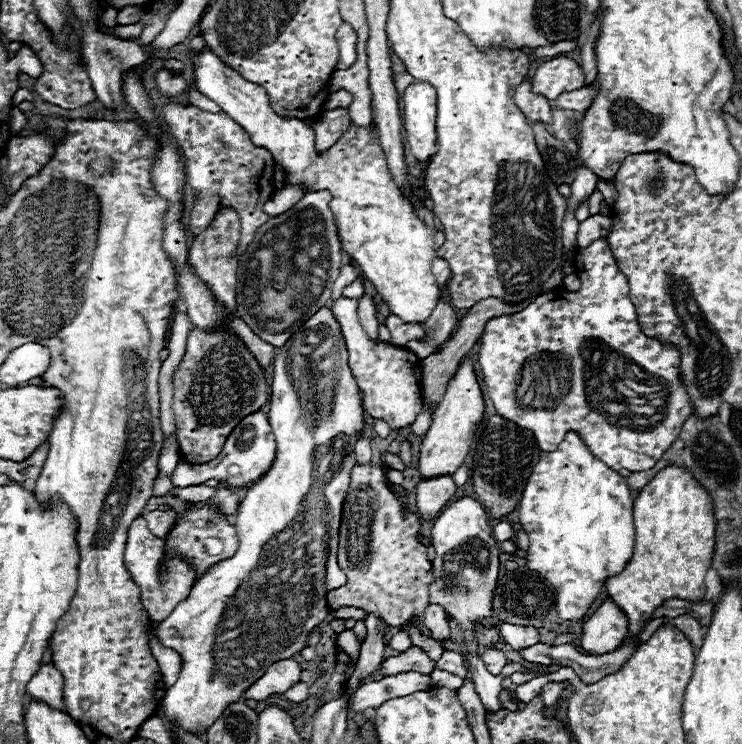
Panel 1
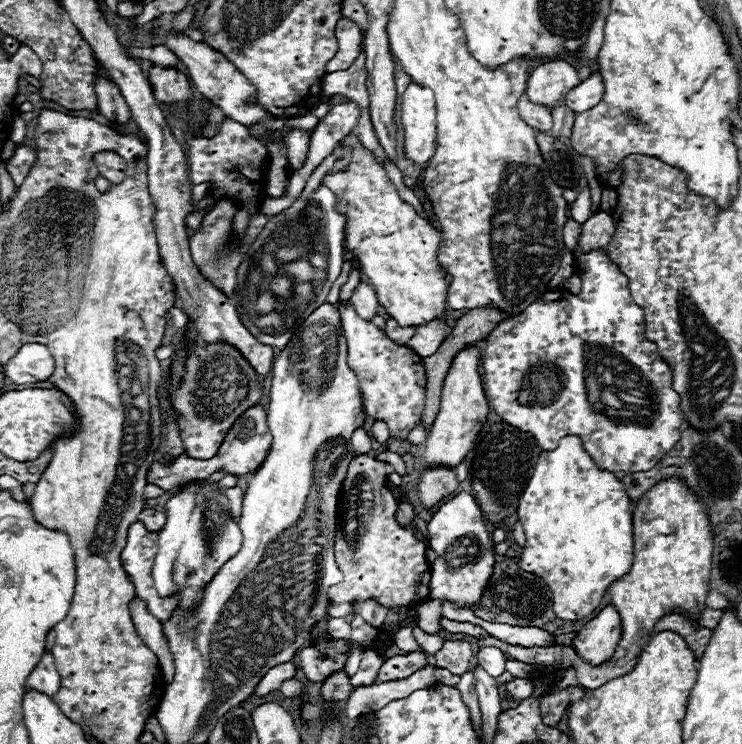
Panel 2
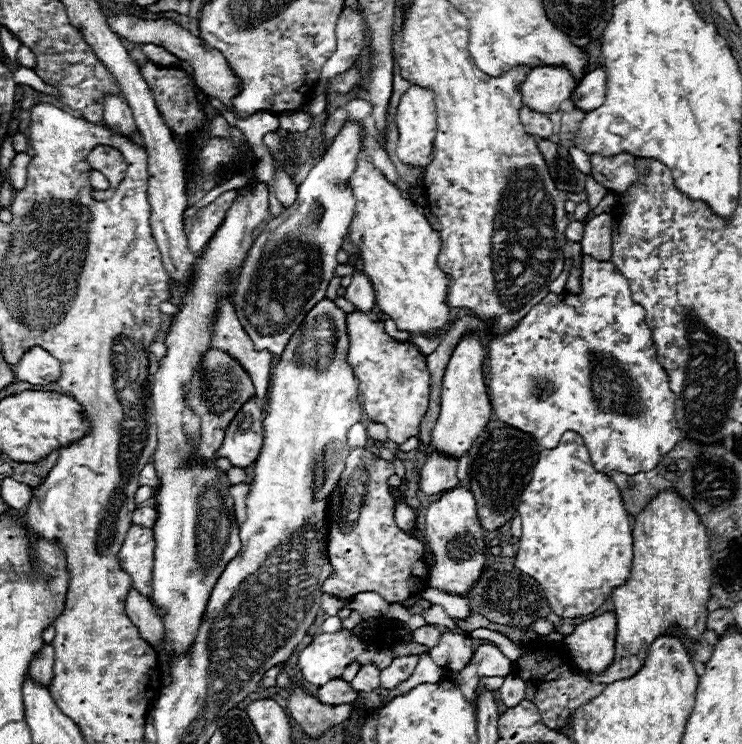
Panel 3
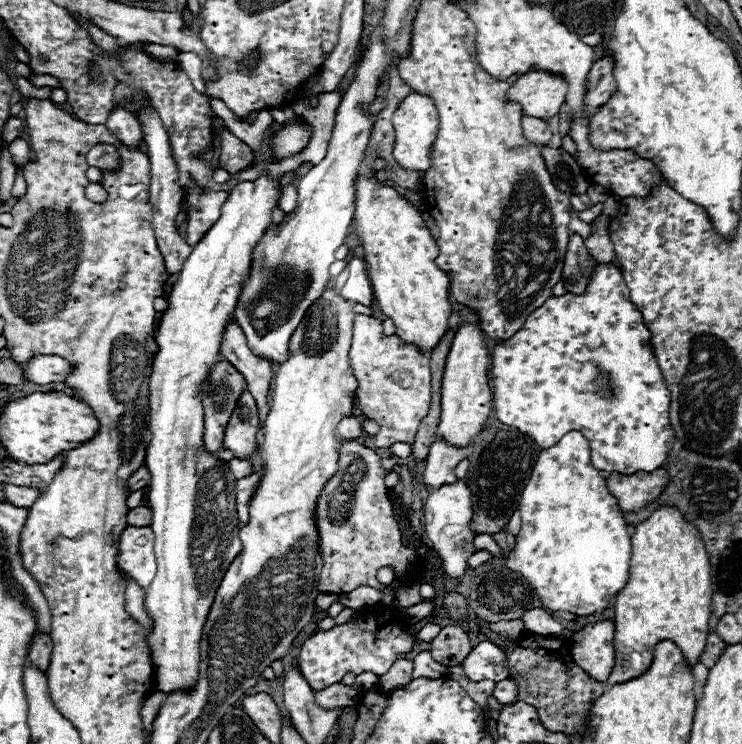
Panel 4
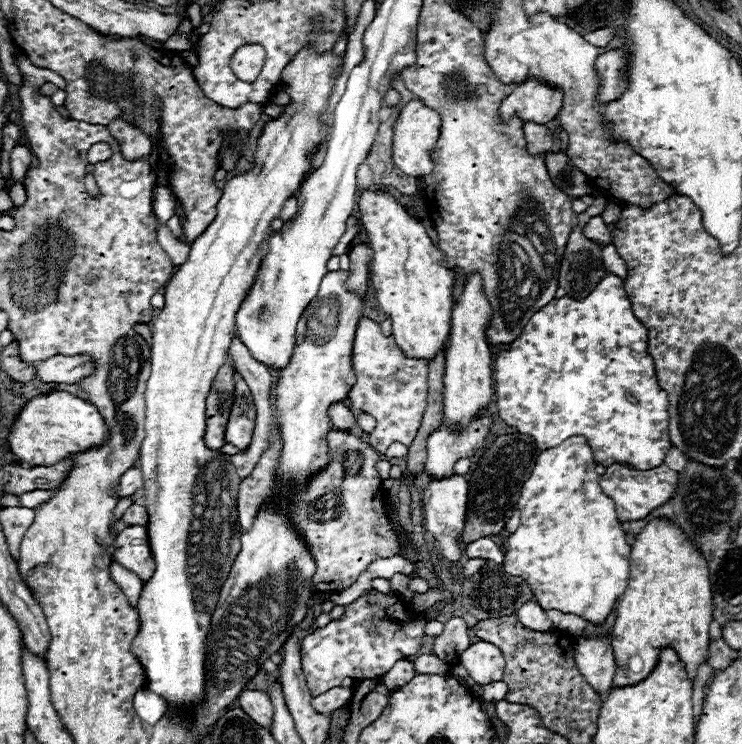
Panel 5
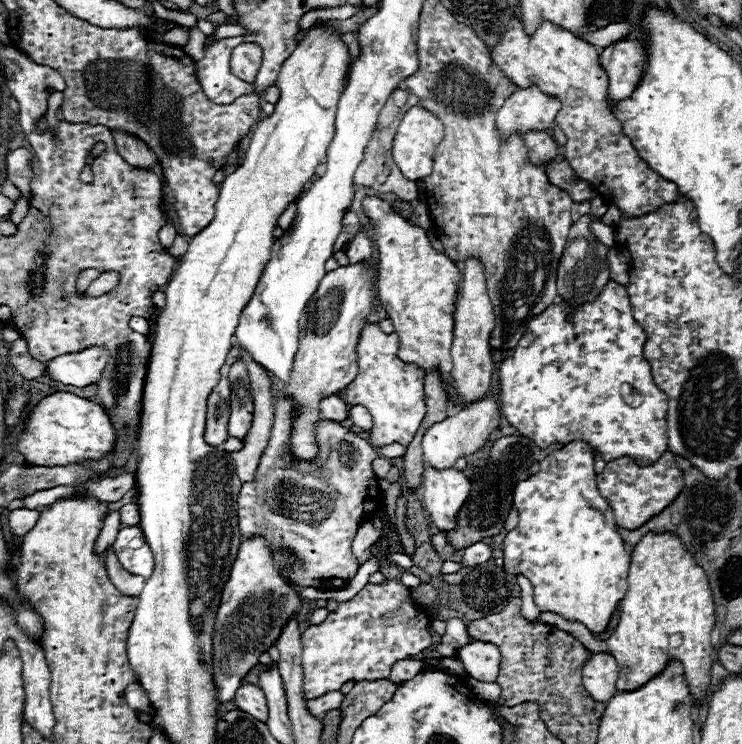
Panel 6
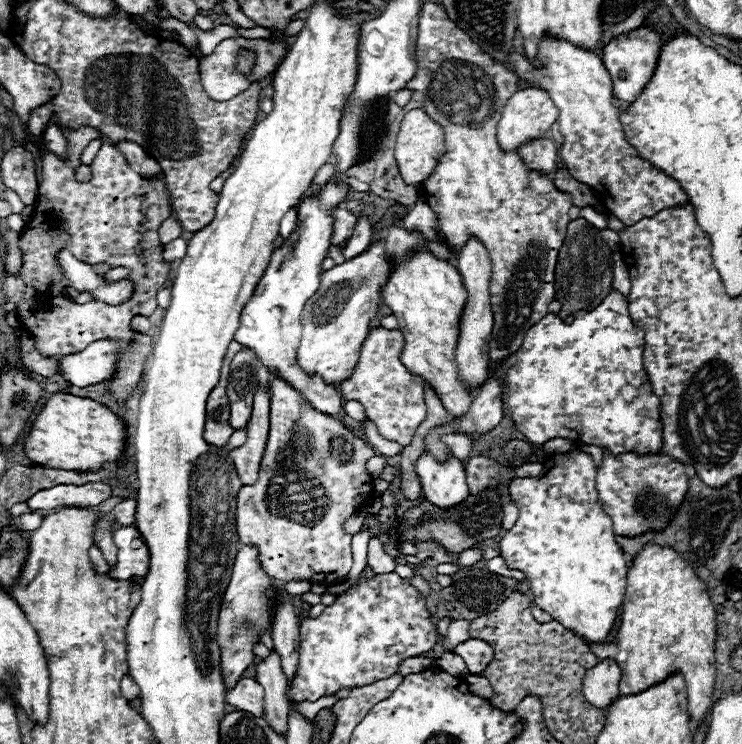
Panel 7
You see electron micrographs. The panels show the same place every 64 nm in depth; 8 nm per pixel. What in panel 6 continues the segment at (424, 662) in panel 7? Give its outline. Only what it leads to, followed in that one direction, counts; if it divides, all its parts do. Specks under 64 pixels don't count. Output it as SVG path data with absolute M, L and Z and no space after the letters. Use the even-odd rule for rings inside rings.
M398 660L398 664L394 664L394 668L390 670L388 680L394 684L402 684L402 682L414 678L420 670L422 670L420 660Z

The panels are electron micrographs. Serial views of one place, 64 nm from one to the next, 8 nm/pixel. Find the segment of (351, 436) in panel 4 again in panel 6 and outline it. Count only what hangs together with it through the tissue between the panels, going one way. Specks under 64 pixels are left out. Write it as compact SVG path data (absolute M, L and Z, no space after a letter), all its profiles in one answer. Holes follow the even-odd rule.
M330 396L330 398L322 400L320 408L322 408L322 416L324 416L326 420L340 422L340 424L346 422L346 420L350 420L350 418L348 418L350 408L348 408L348 404L346 404L340 396Z

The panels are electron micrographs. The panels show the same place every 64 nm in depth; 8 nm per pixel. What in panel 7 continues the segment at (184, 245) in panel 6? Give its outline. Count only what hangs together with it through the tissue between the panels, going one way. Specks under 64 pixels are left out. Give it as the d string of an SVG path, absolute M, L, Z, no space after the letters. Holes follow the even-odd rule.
M178 238L173 240L172 242L164 245L162 259L166 260L166 262L171 262L175 259L179 259L184 257L187 249L187 242Z

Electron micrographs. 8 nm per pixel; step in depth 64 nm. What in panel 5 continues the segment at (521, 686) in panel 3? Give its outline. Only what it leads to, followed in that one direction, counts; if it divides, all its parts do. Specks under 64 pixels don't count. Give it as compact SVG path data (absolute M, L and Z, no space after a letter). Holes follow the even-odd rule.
M492 682L488 686L484 686L484 692L482 692L482 698L484 700L494 700L494 702L500 702L504 700L508 694L508 684L506 682Z

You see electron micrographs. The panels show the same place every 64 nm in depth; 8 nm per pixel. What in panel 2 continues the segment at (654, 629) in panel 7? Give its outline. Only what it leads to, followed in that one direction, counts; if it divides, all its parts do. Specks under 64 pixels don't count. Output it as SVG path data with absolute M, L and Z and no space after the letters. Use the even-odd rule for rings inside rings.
M670 476L654 484L636 504L634 510L634 562L626 576L614 580L608 588L612 604L622 616L622 640L614 656L600 666L590 666L570 646L508 646L508 656L526 664L554 668L574 668L584 688L598 688L606 680L618 678L634 668L638 654L650 642L652 626L658 618L672 614L674 608L688 610L690 620L706 606L714 534L708 520L708 508L682 478Z

